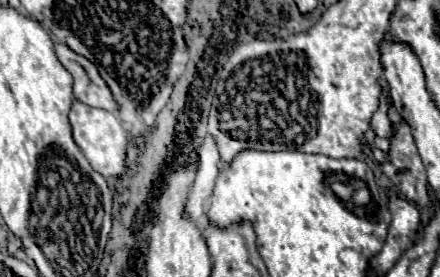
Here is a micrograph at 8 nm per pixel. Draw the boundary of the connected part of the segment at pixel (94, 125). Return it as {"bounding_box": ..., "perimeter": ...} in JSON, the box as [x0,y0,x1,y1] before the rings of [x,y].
{"bounding_box":[70,101,128,177],"perimeter":[[[74,101],[70,107],[70,125],[72,125],[72,137],[76,145],[86,155],[92,169],[96,169],[104,177],[118,177],[124,173],[124,159],[126,159],[126,147],[128,147],[128,135],[122,127],[122,121],[116,113],[106,109],[94,109],[90,105],[84,105],[80,101]]]}

